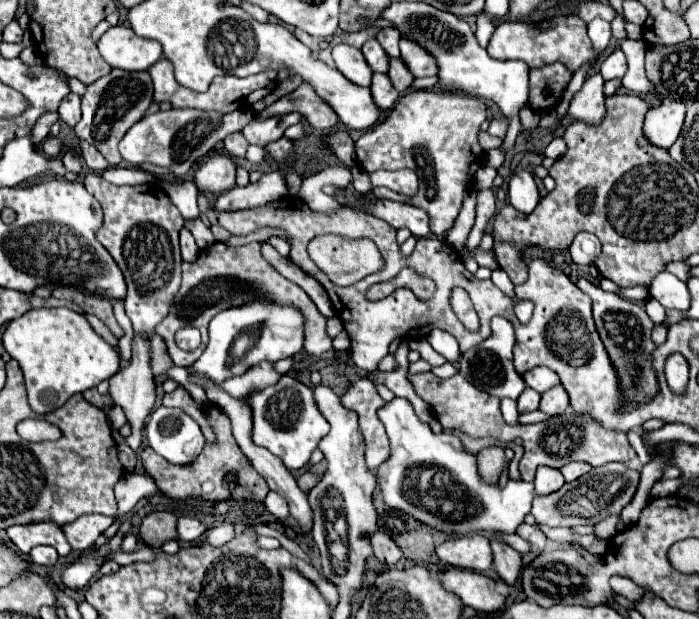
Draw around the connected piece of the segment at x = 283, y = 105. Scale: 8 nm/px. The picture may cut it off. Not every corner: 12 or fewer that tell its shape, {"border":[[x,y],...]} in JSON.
{"border":[[309,84],[275,100],[253,120],[289,112],[303,114],[315,128],[339,120]]}

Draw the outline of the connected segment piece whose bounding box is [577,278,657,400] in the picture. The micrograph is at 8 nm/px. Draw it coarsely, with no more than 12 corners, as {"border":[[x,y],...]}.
{"border":[[587,278],[595,326],[623,388],[647,400],[657,388],[649,356],[655,326],[643,306]]}

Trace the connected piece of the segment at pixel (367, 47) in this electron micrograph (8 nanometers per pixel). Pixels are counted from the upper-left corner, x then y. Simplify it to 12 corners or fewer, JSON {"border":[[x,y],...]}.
{"border":[[367,40],[361,48],[373,72],[387,72],[389,56]]}

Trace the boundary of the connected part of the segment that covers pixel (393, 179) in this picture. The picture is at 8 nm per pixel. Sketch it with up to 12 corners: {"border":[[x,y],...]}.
{"border":[[409,168],[375,171],[373,186],[413,196],[419,188],[417,174]]}

